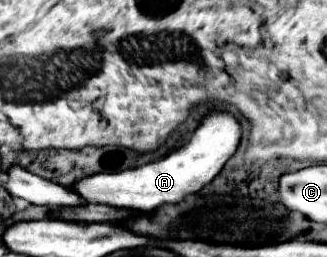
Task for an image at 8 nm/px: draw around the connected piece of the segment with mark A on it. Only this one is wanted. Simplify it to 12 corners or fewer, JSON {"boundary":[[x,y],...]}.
{"boundary":[[215,111],[185,147],[73,189],[89,203],[155,211],[223,169],[241,125]]}

